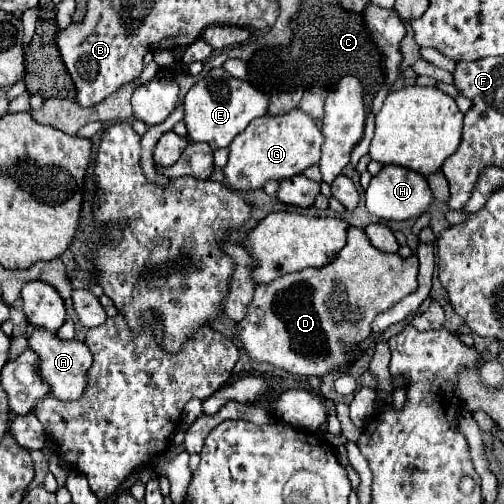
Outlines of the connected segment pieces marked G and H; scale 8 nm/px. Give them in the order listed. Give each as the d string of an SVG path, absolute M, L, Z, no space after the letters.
M293 109L291 113L273 117L265 115L239 133L235 141L229 147L229 161L225 165L225 183L231 189L237 191L249 191L249 189L259 189L265 185L269 179L287 179L293 175L303 173L307 167L319 163L321 157L321 143L323 143L323 133L317 127L317 121L301 111Z
M385 165L369 183L367 191L365 191L365 199L367 199L367 209L371 215L379 217L379 219L393 219L393 221L405 221L411 217L419 217L427 211L433 195L431 189L425 181L423 175L407 169L407 167L399 167L399 165Z

